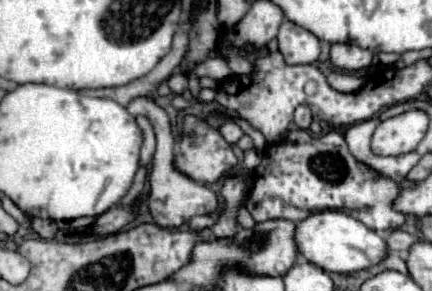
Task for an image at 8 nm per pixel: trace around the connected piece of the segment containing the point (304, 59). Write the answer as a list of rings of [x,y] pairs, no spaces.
[[[284,20],[280,26],[278,44],[286,64],[312,64],[320,56],[320,40],[290,20]]]

